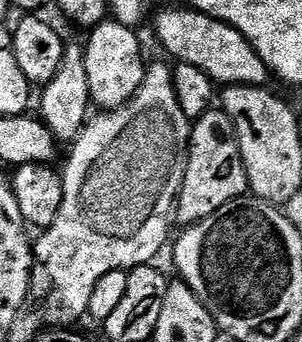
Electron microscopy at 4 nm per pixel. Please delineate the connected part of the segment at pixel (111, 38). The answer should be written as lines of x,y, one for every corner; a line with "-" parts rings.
105,21
91,28
92,35
83,48
91,102
100,109
120,107
142,85
146,58
140,52
140,39
133,28
115,21

